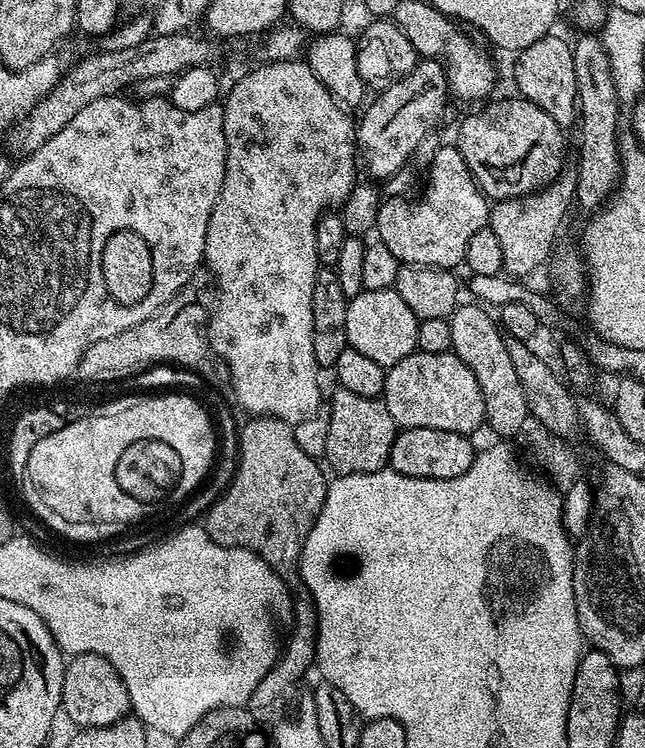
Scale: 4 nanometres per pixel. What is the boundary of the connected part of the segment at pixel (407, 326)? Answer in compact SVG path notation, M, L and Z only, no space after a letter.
M393 289L362 291L349 299L346 310L348 346L358 350L358 354L366 354L366 358L378 362L386 370L417 351L419 325L414 310L410 310Z

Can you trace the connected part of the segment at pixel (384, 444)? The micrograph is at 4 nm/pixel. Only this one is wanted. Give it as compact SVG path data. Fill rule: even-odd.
M337 387L332 401L327 401L329 433L326 434L326 460L337 469L337 473L366 474L376 472L388 464L388 455L396 441L398 426L390 418L383 399L362 398L362 394L350 394L350 390Z

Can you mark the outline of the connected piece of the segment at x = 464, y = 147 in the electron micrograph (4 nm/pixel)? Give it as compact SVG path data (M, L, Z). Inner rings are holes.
M523 98L515 99L493 99L488 102L493 104L485 103L481 112L461 122L460 133L454 137L466 166L476 179L476 185L492 202L539 192L565 163L565 129L554 122L542 106Z

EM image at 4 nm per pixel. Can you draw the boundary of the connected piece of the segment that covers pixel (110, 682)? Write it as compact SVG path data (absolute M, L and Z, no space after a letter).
M93 652L72 656L65 663L60 703L63 715L68 715L80 728L101 728L117 724L130 712L128 691L122 678L114 670L114 666L106 662L106 658Z

